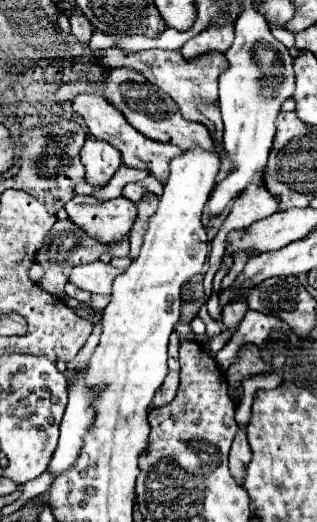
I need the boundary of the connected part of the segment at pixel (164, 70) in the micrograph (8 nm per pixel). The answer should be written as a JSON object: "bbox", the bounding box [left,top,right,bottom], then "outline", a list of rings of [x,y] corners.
{"bbox":[102,48,228,134],"outline":[[[108,48],[104,50],[104,58],[102,58],[102,66],[108,66],[108,68],[132,68],[140,74],[144,74],[148,78],[150,84],[158,86],[160,90],[164,90],[166,94],[172,96],[172,100],[178,104],[182,116],[186,120],[192,120],[192,122],[200,122],[204,124],[210,134],[212,134],[212,122],[208,122],[208,118],[200,116],[200,110],[198,110],[198,104],[200,102],[218,102],[218,76],[228,68],[228,60],[224,58],[224,54],[220,52],[210,52],[210,54],[204,54],[192,62],[184,60],[180,52],[176,50],[144,50],[144,52],[124,52],[120,48]]]}

